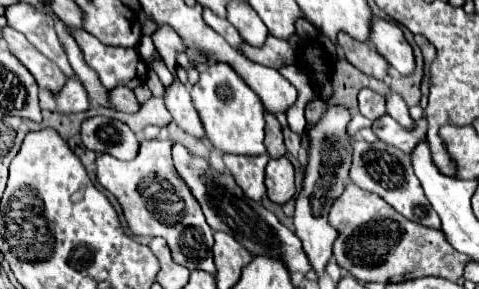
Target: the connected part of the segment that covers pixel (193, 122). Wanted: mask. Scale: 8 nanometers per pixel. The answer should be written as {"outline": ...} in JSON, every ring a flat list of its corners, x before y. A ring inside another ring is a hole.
{"outline":[[173,82,173,86,165,90,165,106,173,114,179,128,183,128,199,140,205,140,205,128,191,102,189,90,181,82]]}

